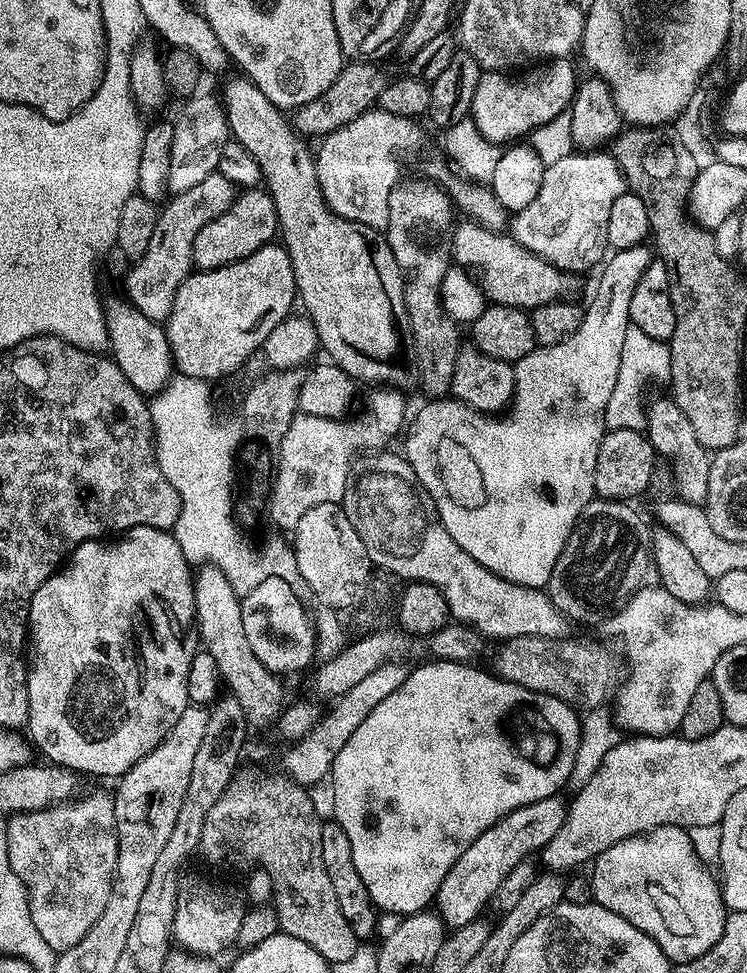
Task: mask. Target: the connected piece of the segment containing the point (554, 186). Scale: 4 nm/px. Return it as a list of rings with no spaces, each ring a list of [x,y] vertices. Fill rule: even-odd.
[[[592,150],[587,154],[567,156],[562,162],[545,167],[542,186],[538,194],[534,194],[534,202],[515,213],[511,221],[511,235],[524,248],[559,268],[584,274],[587,268],[595,269],[605,259],[608,248],[606,221],[610,219],[615,200],[625,190],[620,163],[607,151]]]

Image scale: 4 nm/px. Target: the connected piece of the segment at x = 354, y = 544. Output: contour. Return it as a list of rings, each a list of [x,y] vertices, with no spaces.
[[[323,504],[314,506],[302,514],[302,522],[294,529],[294,551],[298,570],[302,578],[314,590],[314,594],[322,602],[326,602],[337,610],[355,609],[366,594],[368,577],[374,571],[374,565],[366,554],[366,546],[362,546],[362,538],[350,526],[350,518],[346,518],[340,504]]]

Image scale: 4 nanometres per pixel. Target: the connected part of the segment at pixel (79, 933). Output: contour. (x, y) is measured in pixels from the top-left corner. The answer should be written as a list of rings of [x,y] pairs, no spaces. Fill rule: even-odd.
[[[92,792],[81,800],[76,799],[53,804],[41,812],[17,812],[7,821],[10,866],[26,886],[30,918],[34,918],[38,934],[42,934],[44,941],[58,954],[82,942],[86,930],[90,930],[90,926],[98,922],[102,910],[106,910],[118,858],[113,793]]]

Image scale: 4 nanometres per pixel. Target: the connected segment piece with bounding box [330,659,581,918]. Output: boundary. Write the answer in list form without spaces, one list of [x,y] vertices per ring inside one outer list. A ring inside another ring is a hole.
[[[433,659],[431,663],[424,664],[421,668],[413,667],[406,682],[370,711],[366,720],[354,730],[349,741],[338,752],[330,773],[332,812],[336,815],[333,817],[335,823],[340,824],[342,830],[346,830],[346,838],[350,838],[350,850],[354,850],[354,867],[357,868],[358,875],[361,876],[362,883],[366,885],[366,890],[377,909],[381,913],[397,912],[397,917],[400,918],[411,916],[414,912],[423,912],[435,901],[436,891],[442,886],[446,874],[450,874],[454,862],[458,862],[458,858],[462,858],[462,854],[466,854],[466,850],[470,850],[472,843],[486,830],[490,830],[490,826],[494,826],[502,818],[506,818],[506,814],[522,806],[530,806],[534,802],[542,802],[542,798],[557,795],[561,791],[559,788],[563,789],[567,785],[570,774],[574,770],[574,754],[578,754],[580,741],[581,717],[572,714],[569,720],[562,720],[562,718],[556,720],[563,751],[559,753],[558,758],[554,759],[554,762],[550,762],[547,766],[533,766],[528,761],[527,755],[522,755],[520,758],[512,756],[512,748],[508,748],[508,744],[500,740],[498,721],[500,721],[500,712],[504,712],[504,708],[508,708],[512,700],[522,701],[522,698],[528,697],[520,694],[523,687],[514,682],[506,682],[491,671],[483,672],[480,668],[472,668],[476,666],[468,662]]]

